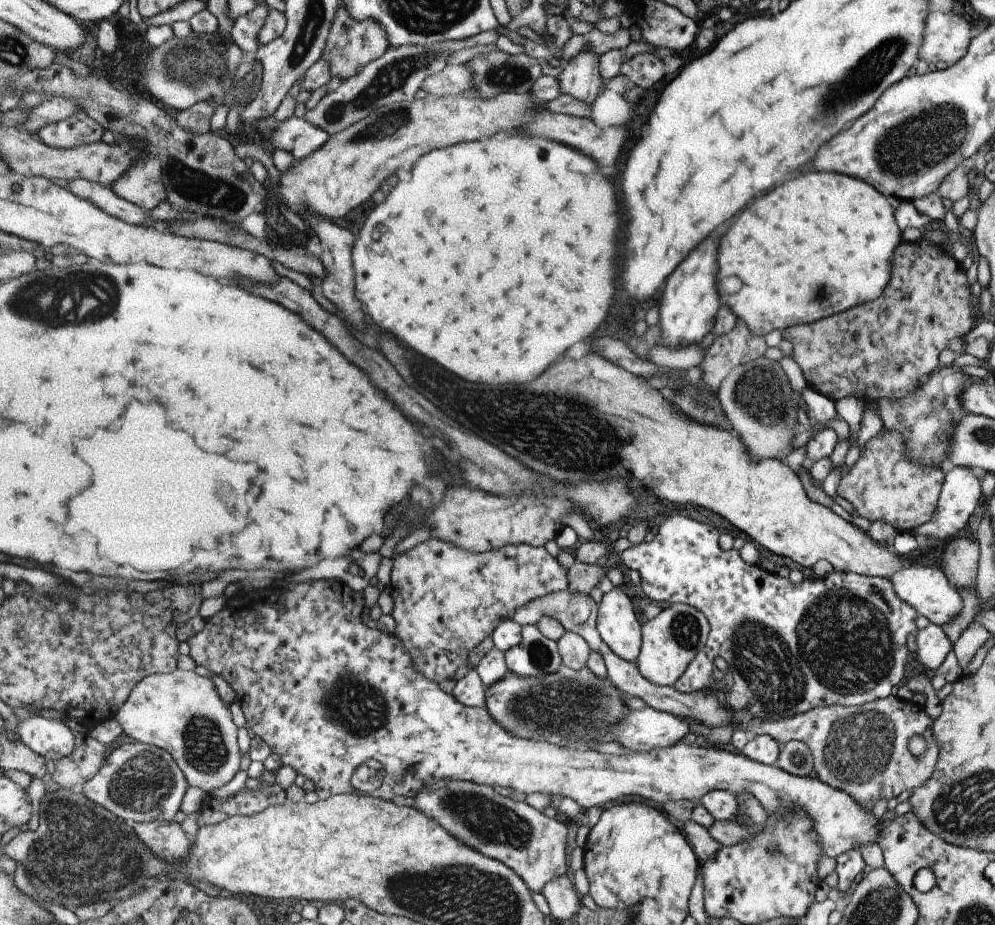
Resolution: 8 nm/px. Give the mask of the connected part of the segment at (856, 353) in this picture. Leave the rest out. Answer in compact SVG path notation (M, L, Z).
M901 242L891 256L891 276L883 292L865 304L855 304L835 316L813 324L791 326L781 332L781 338L791 342L791 360L799 366L807 386L825 396L833 404L841 398L857 398L861 402L879 402L881 398L901 398L921 386L939 366L939 354L953 338L967 336L977 322L969 304L971 288L967 286L965 270L959 262L945 254L937 244Z

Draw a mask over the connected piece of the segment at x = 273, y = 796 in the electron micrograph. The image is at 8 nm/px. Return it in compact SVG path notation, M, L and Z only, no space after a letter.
M263 786L263 788L255 788L255 790L245 788L229 800L217 800L217 798L209 796L201 814L199 814L199 828L219 824L233 816L259 814L275 804L285 806L287 800L289 800L287 790L283 790L281 786Z

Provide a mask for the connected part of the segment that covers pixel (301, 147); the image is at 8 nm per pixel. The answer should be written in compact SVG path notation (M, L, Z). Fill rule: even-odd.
M291 116L279 122L277 130L273 130L265 140L269 140L273 150L287 150L299 160L323 148L329 138L329 132L321 130L319 126L311 126L305 118Z

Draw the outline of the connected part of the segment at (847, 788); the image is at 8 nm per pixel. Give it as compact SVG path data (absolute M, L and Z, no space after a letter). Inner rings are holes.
M887 696L865 706L813 708L775 722L751 718L743 728L755 736L769 736L779 742L779 746L791 740L803 742L811 752L817 780L841 790L859 806L865 806L869 800L889 802L901 792L909 792L925 784L937 762L937 746L931 738L931 724L933 720L925 714L923 706L899 700L897 696ZM913 736L921 736L925 740L927 750L921 756L913 756L907 748Z

